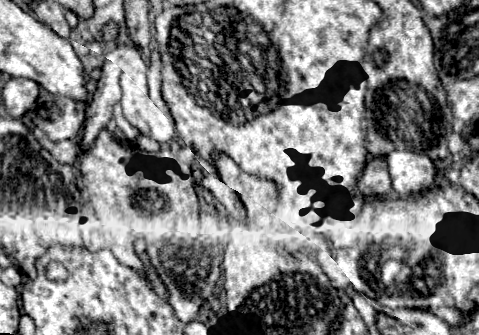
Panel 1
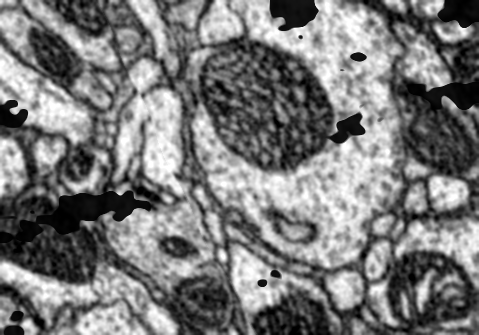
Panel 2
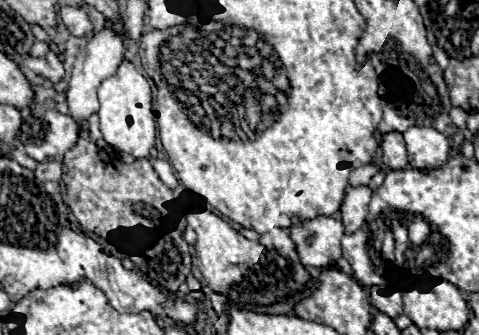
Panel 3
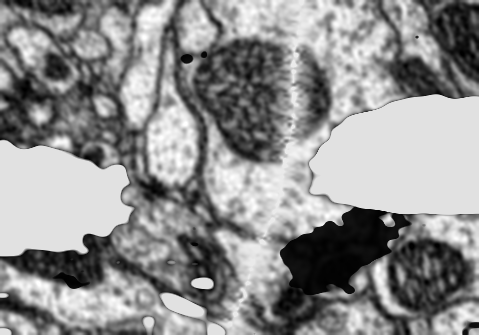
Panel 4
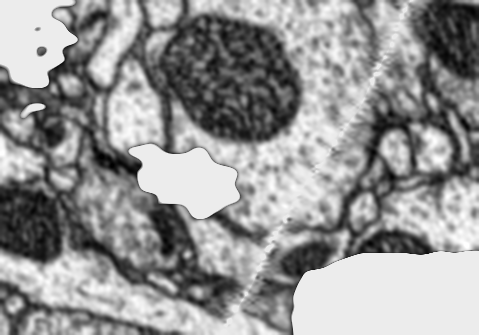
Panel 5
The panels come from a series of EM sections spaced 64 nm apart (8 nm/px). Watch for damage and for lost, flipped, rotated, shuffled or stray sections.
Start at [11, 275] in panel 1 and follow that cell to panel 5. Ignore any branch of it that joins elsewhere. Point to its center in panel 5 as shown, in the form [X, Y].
[14, 305]

